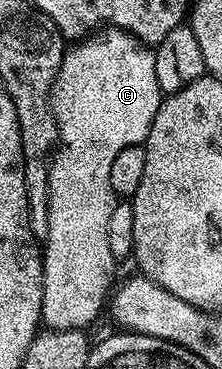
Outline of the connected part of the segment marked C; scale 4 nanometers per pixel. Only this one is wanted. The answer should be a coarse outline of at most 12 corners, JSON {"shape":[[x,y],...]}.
{"shape":[[121,28],[52,84],[45,329],[88,330],[117,279],[114,158],[143,145],[156,53]]}

